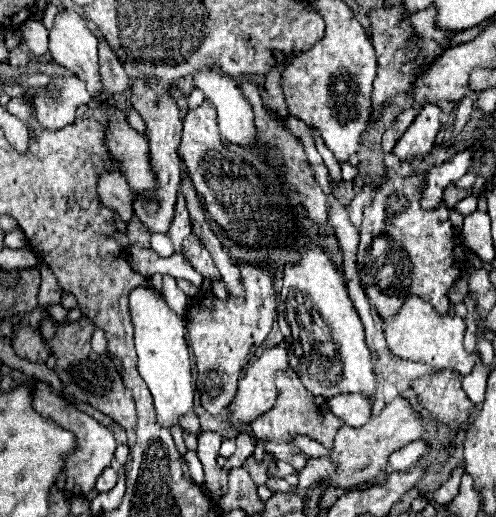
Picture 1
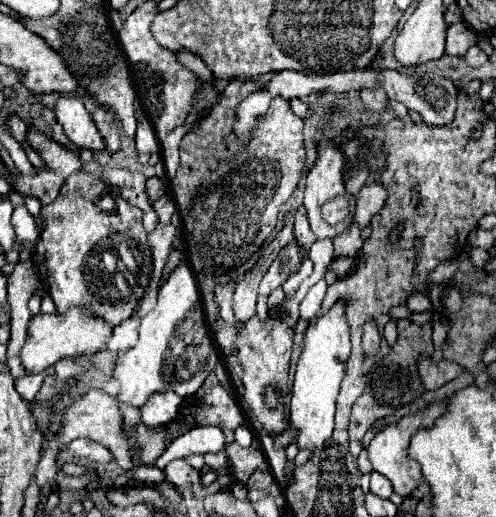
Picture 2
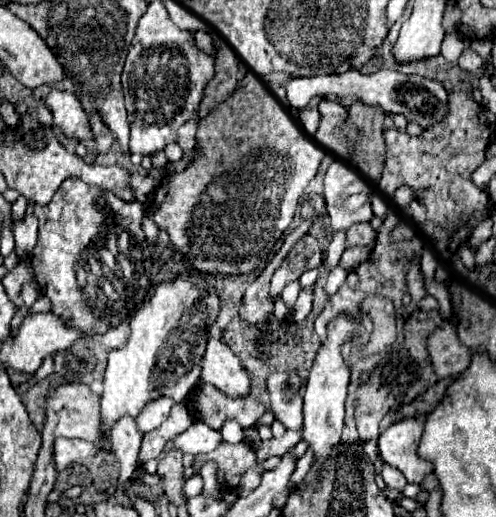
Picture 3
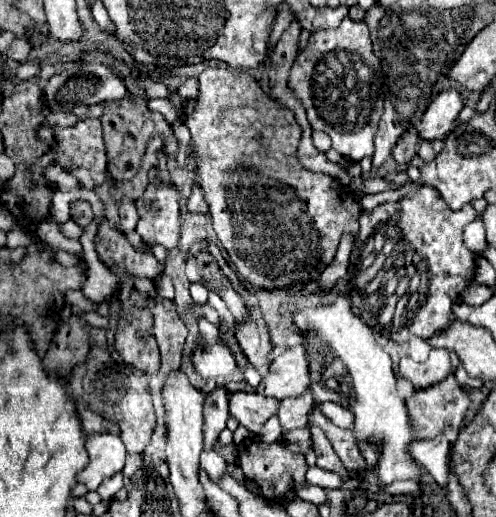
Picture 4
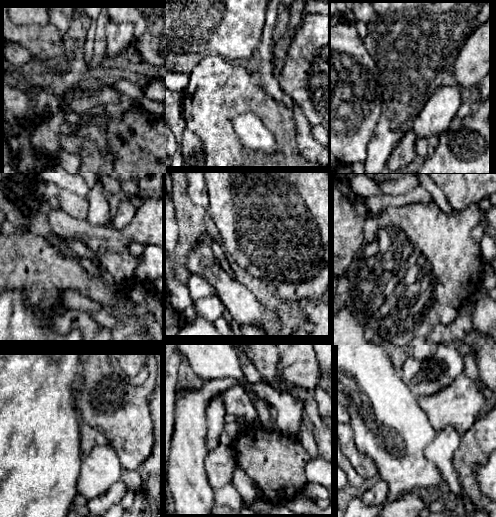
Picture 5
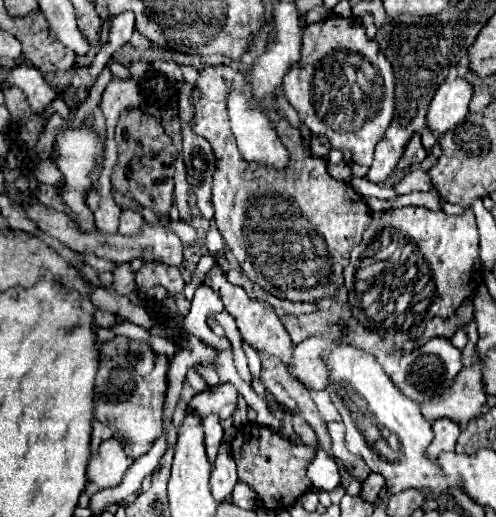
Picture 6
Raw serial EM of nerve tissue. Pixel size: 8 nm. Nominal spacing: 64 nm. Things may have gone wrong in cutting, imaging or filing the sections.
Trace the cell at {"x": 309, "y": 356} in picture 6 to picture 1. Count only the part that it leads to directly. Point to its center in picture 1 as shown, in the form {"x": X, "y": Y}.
{"x": 257, "y": 394}

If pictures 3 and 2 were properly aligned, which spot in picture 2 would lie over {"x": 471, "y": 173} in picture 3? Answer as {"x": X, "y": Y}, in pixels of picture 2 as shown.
{"x": 479, "y": 164}

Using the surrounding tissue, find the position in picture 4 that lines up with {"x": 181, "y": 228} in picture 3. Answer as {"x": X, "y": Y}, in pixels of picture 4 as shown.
{"x": 320, "y": 234}

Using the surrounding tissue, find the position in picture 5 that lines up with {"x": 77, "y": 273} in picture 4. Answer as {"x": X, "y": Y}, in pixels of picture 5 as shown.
{"x": 73, "y": 267}

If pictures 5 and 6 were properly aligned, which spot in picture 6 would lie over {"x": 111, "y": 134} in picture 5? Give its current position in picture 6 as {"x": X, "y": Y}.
{"x": 107, "y": 127}

